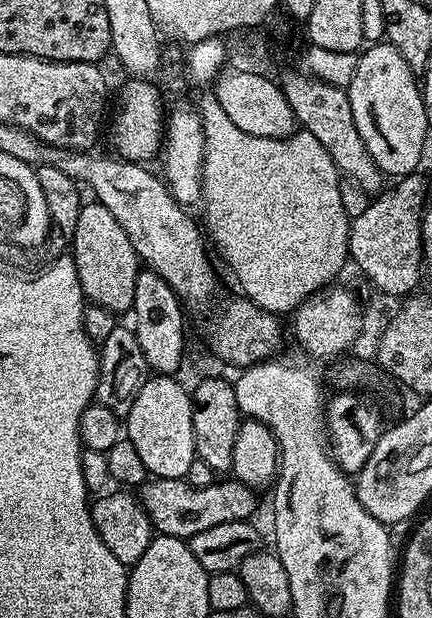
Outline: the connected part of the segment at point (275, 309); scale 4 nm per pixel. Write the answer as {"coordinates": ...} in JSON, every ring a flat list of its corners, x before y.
{"coordinates":[[214,92,200,93,203,94,199,97,197,112,205,131,201,210,207,220,206,236,210,244,212,241,219,248,246,298,269,313,294,312,303,301,332,284,341,269,349,265,347,248,351,223,342,202,344,186,340,171,329,151,325,151,313,135,305,131,296,131,285,138,249,135,225,115]]}

